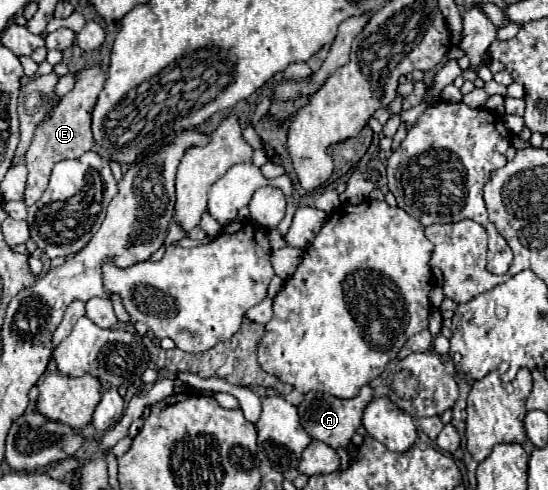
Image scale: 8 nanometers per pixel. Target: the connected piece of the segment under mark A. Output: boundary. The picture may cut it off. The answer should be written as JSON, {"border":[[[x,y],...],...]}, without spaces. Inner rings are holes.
{"border":[[[364,385],[360,389],[360,393],[352,399],[338,399],[338,397],[328,395],[328,393],[306,393],[304,401],[298,405],[302,427],[310,433],[312,439],[324,441],[334,449],[340,447],[348,453],[350,459],[354,459],[356,457],[356,447],[352,445],[352,437],[354,437],[356,429],[362,425],[362,413],[372,399],[374,399],[374,389],[370,385]]]}

